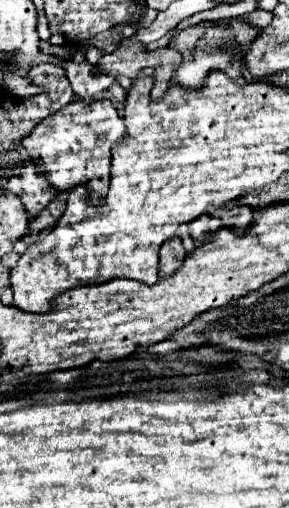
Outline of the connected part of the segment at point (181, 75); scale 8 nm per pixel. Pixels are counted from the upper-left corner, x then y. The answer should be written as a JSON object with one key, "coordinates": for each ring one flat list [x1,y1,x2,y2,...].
{"coordinates":[[243,17,227,19,227,23,223,25,217,25,215,21,201,21,187,29,175,31,167,47,181,53,181,65,173,73,169,85,179,85,183,89,201,89,211,71,223,71,231,79,243,77,243,71,247,71,247,63,243,59,245,47,255,41,255,37,259,37,259,31,263,29,247,23]]}

